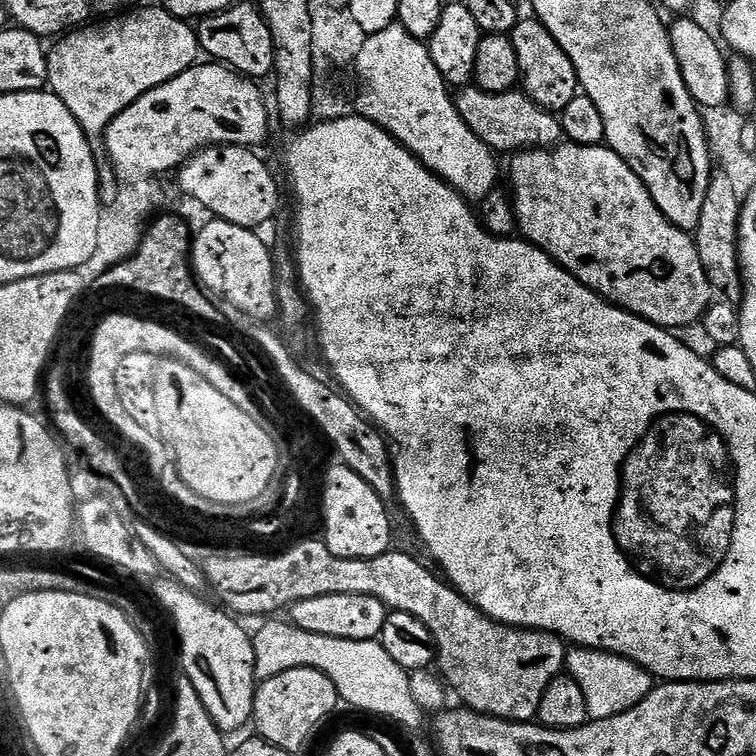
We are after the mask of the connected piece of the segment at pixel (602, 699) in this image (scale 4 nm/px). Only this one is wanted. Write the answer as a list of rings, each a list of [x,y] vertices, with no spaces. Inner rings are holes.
[[[572,646],[566,652],[566,672],[586,697],[589,720],[614,718],[645,700],[652,692],[654,678],[645,668],[639,668],[632,660],[602,652],[598,648]]]

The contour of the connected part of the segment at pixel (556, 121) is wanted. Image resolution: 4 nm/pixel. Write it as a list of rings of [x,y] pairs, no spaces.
[[[465,86],[455,93],[454,99],[462,120],[496,154],[515,154],[529,148],[555,148],[565,139],[559,115],[538,106],[522,90],[483,92],[481,88]]]

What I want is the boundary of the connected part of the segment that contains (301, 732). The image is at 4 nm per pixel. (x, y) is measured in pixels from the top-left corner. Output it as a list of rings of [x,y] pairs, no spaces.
[[[312,668],[286,670],[268,680],[259,681],[252,720],[259,739],[270,742],[290,754],[300,752],[312,740],[312,735],[324,724],[324,719],[335,710],[338,697],[334,682],[326,674]]]

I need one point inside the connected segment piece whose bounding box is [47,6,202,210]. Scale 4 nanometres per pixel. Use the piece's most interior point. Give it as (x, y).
(96, 71)

